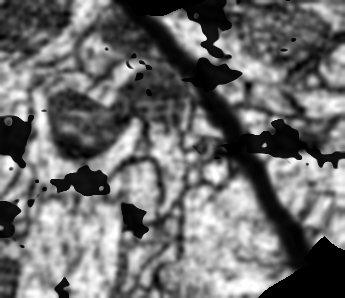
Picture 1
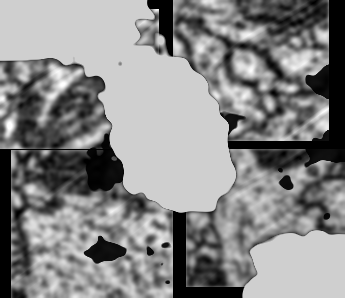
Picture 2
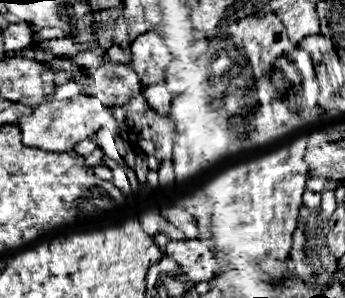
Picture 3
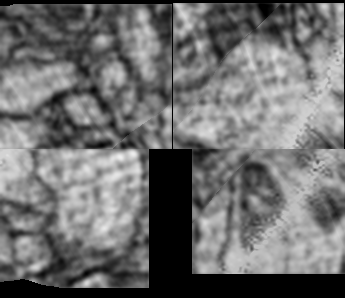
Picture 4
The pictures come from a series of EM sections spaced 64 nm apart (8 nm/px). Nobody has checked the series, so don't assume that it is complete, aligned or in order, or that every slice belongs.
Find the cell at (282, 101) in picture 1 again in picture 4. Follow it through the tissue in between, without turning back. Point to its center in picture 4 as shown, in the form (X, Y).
(81, 110)

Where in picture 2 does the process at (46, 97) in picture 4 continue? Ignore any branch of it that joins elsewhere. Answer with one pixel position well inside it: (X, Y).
(312, 66)

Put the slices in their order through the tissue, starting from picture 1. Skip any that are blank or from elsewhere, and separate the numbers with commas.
1, 2, 3, 4

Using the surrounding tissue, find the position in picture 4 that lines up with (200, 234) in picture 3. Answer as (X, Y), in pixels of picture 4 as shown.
(37, 229)

